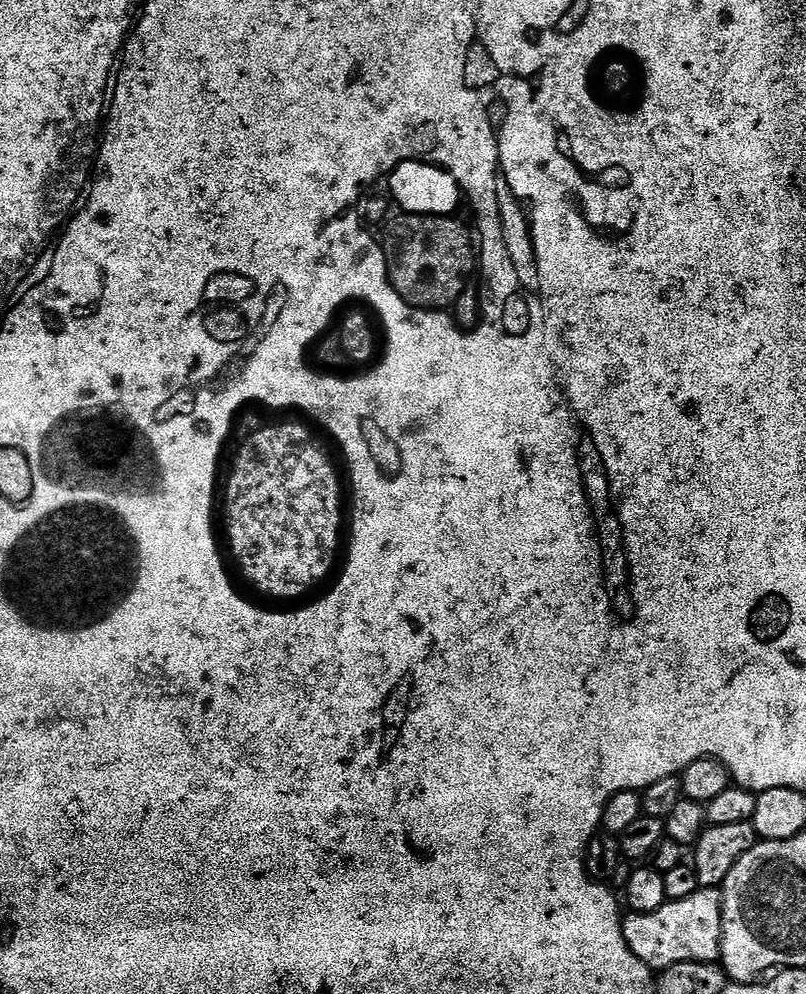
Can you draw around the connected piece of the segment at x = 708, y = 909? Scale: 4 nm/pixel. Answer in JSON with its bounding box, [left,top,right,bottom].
[623,888,722,970]

